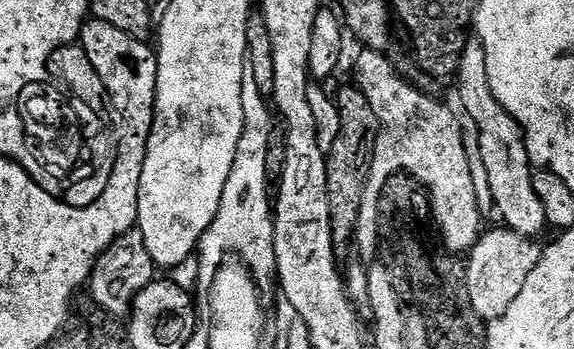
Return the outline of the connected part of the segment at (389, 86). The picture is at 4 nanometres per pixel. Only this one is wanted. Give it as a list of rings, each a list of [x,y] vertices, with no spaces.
[[[361,48],[356,57],[356,88],[370,99],[374,115],[378,115],[380,133],[376,136],[374,159],[370,163],[370,175],[366,183],[366,195],[362,195],[362,215],[358,215],[355,248],[365,262],[377,260],[380,247],[378,203],[382,187],[395,173],[416,178],[432,198],[432,211],[444,245],[457,255],[464,255],[475,247],[482,236],[482,218],[478,199],[474,195],[474,182],[470,180],[470,163],[466,163],[466,147],[462,147],[462,131],[458,131],[458,119],[443,101],[435,101],[432,93],[419,89],[401,76],[399,68],[387,61],[383,52]]]

